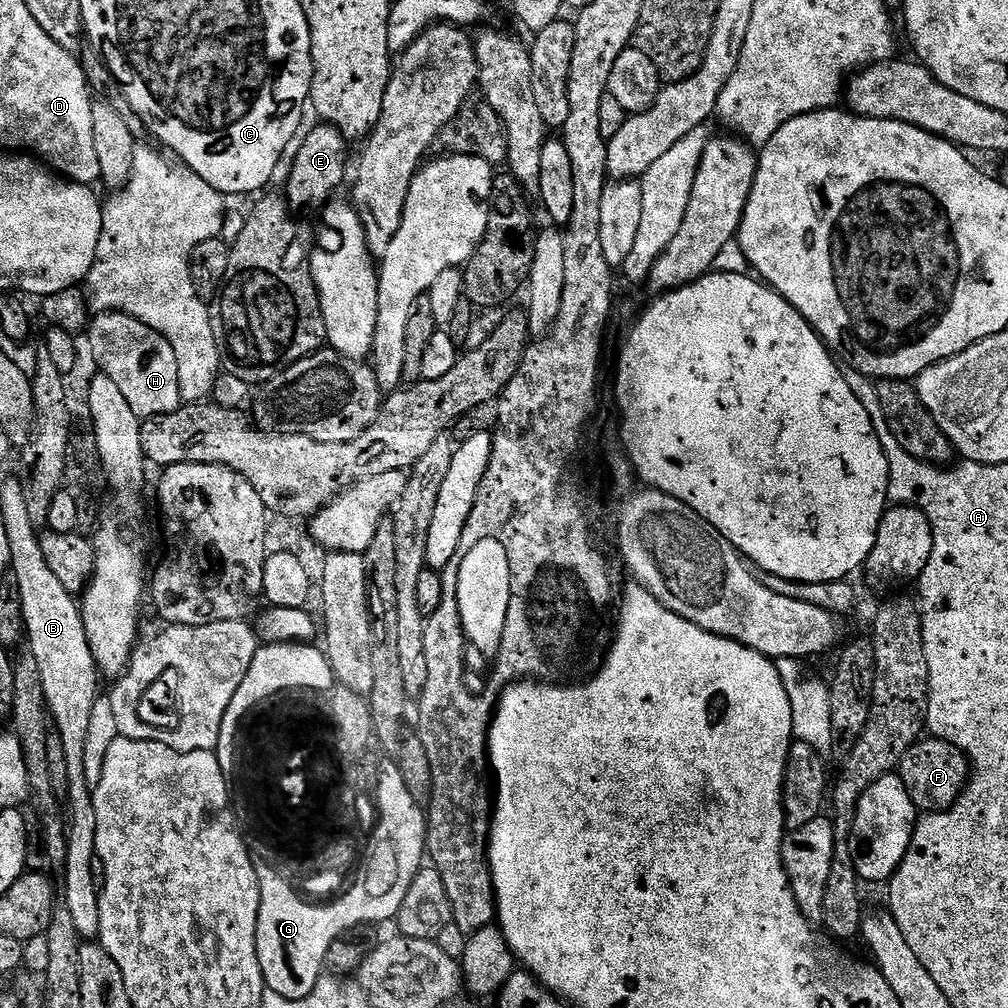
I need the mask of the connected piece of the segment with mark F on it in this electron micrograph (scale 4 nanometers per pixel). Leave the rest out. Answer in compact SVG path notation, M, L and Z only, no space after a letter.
M921 738L911 744L900 759L898 775L906 786L906 794L910 794L910 802L914 802L917 810L924 814L944 812L964 793L970 765L967 756L959 752L953 744L935 738Z

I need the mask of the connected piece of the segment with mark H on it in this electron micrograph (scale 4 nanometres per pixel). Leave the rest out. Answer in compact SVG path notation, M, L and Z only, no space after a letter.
M102 312L91 317L86 329L88 348L103 375L116 383L130 402L130 410L141 418L170 414L181 407L178 358L162 334L150 330L125 312Z

